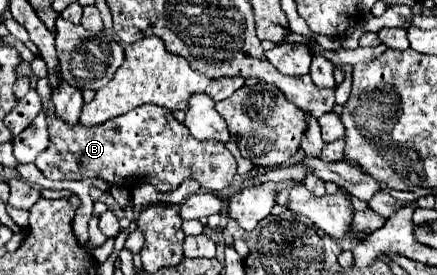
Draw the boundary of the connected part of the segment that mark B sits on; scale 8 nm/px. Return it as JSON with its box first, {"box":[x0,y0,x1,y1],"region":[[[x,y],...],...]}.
{"box":[36,104,236,194],"region":[[[142,104],[122,116],[112,118],[110,122],[92,126],[92,128],[86,128],[80,124],[70,128],[70,126],[66,126],[66,122],[56,118],[54,114],[48,114],[48,132],[50,132],[50,144],[36,158],[36,166],[50,180],[102,178],[108,184],[126,186],[126,188],[134,188],[138,184],[152,184],[154,188],[158,188],[160,194],[170,194],[186,178],[196,180],[208,192],[220,192],[226,186],[230,186],[232,178],[236,176],[236,160],[222,142],[196,140],[182,122],[174,120],[170,110],[164,110],[162,106],[156,106],[156,104]]]}

